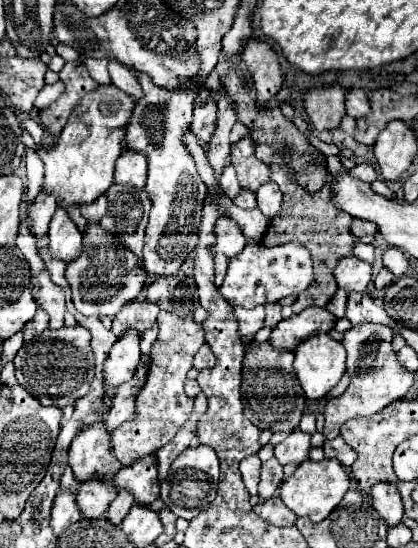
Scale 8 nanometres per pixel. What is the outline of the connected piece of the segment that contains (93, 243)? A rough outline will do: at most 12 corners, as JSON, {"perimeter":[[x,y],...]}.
{"perimeter":[[101,225],[67,263],[81,315],[115,317],[145,287],[145,269]]}

